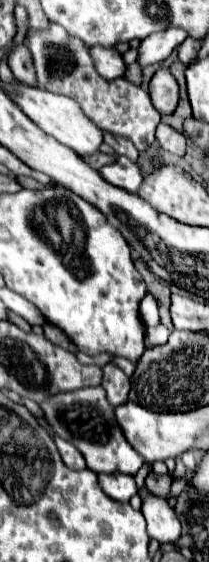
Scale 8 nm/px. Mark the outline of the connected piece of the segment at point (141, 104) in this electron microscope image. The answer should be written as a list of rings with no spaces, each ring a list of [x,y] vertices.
[[[51,21],[47,29],[29,31],[25,41],[33,55],[39,87],[51,93],[67,97],[71,95],[71,99],[75,99],[81,105],[85,117],[97,123],[99,129],[107,129],[113,131],[115,135],[129,137],[139,151],[145,151],[155,143],[155,127],[159,125],[161,115],[155,111],[149,93],[143,87],[137,87],[127,79],[115,79],[115,81],[103,79],[93,67],[89,47],[81,39],[69,35],[59,23]]]

